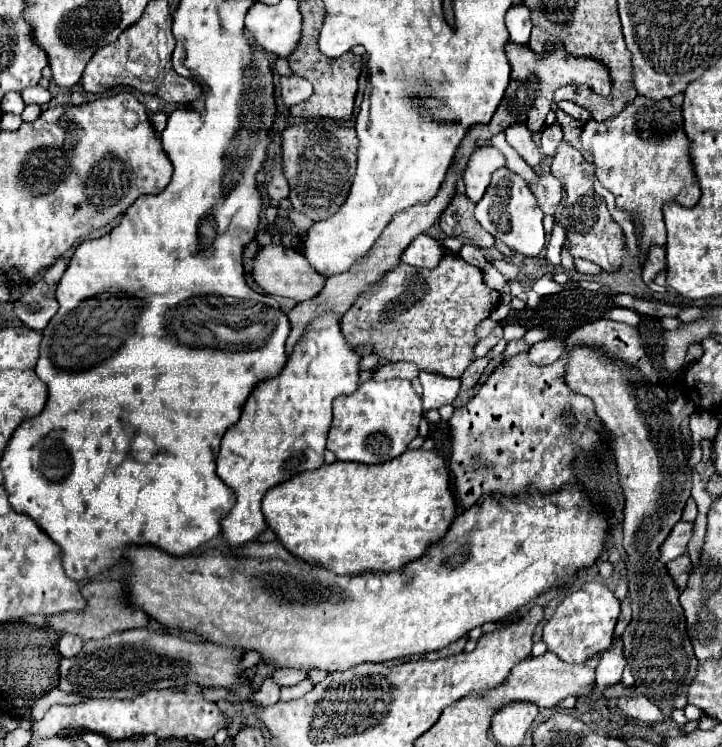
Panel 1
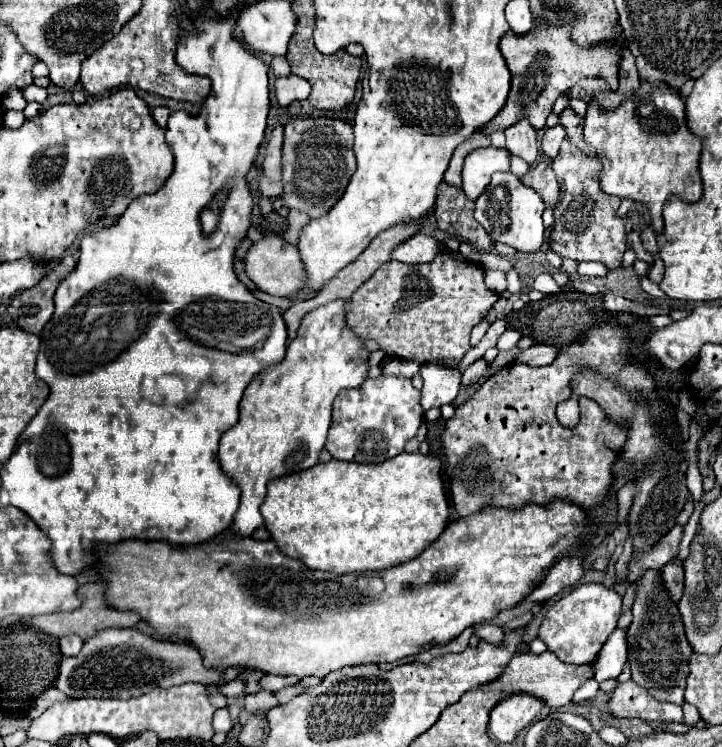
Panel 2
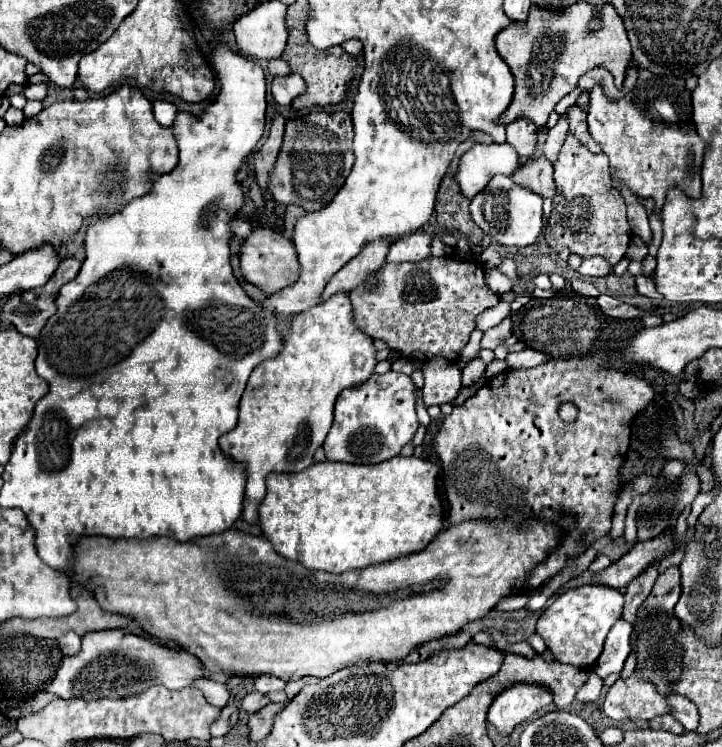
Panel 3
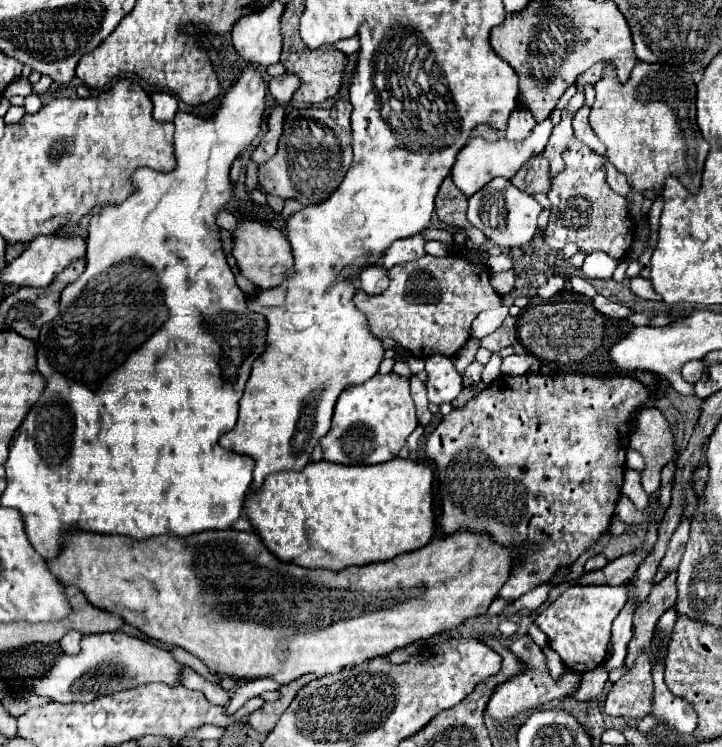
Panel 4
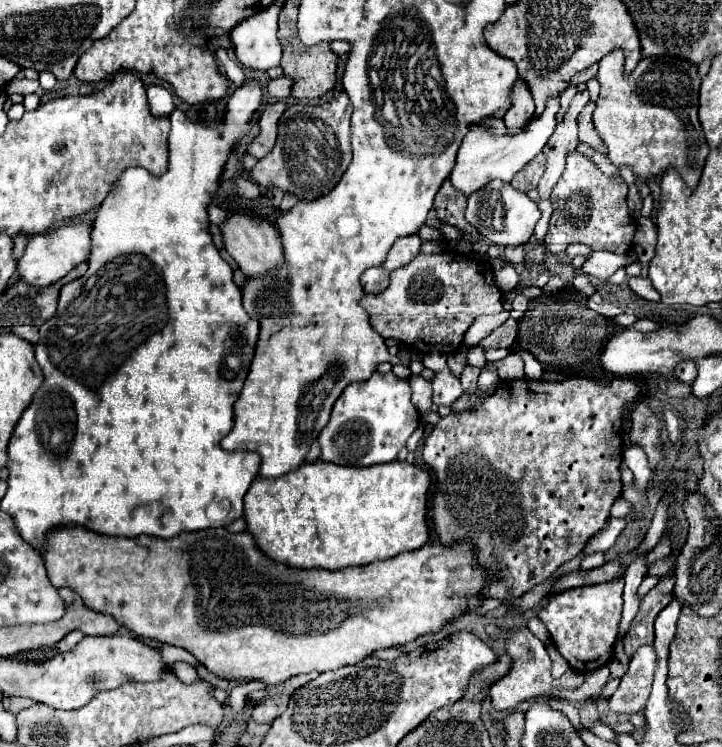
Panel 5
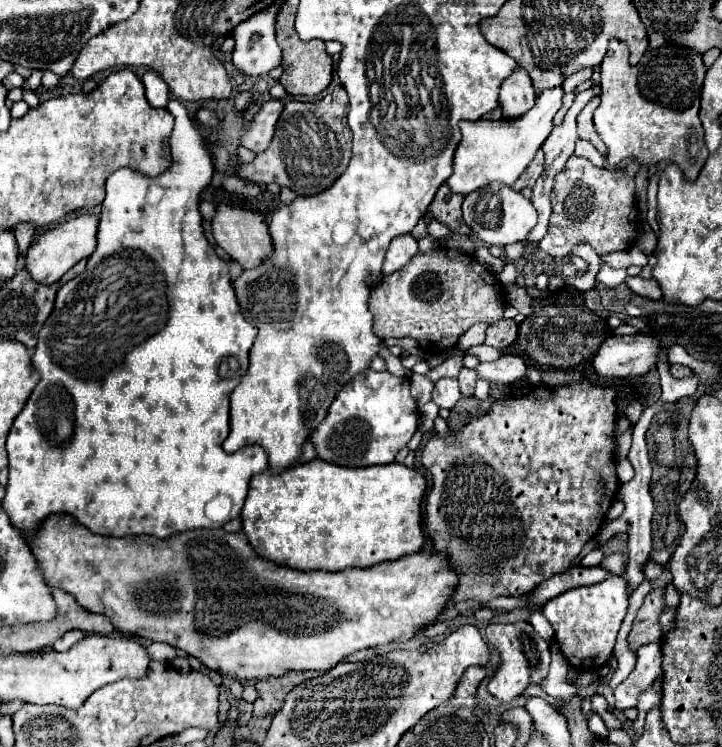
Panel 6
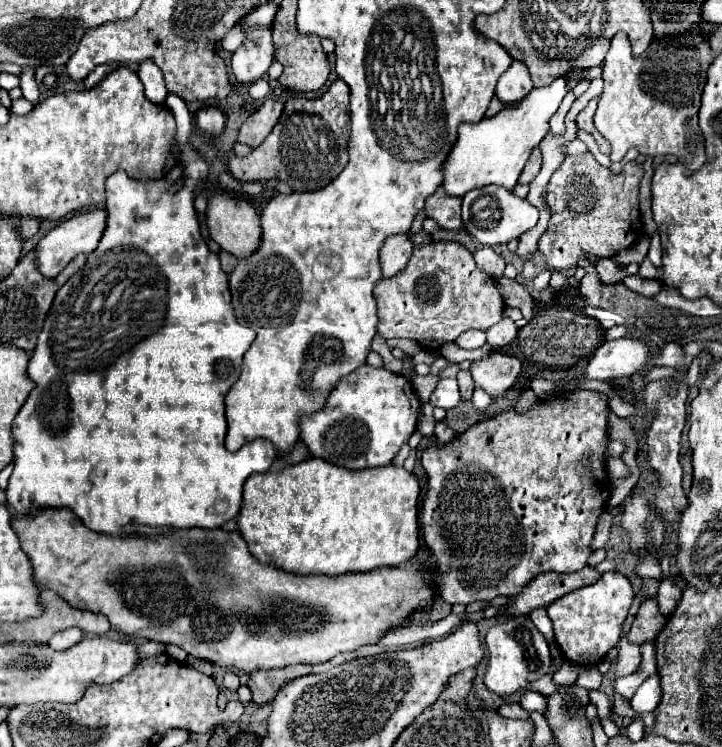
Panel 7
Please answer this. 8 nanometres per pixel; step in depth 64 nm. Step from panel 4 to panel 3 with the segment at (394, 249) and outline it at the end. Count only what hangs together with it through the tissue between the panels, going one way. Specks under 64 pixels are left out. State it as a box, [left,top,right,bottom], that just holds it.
[386,230,432,262]

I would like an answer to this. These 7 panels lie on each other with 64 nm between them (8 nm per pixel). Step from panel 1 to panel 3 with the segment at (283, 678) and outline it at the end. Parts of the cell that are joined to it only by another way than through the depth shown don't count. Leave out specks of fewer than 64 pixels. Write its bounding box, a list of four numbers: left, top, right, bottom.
[254,676,282,694]

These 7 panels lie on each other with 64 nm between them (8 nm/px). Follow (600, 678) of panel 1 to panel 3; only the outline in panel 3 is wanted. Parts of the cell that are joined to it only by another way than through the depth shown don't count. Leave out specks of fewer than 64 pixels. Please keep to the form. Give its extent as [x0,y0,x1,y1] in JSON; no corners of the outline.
[596,620,632,678]

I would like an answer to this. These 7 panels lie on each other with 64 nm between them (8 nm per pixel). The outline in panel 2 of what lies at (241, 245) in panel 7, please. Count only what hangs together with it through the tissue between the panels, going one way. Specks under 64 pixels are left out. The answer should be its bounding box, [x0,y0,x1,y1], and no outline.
[244,234,306,296]

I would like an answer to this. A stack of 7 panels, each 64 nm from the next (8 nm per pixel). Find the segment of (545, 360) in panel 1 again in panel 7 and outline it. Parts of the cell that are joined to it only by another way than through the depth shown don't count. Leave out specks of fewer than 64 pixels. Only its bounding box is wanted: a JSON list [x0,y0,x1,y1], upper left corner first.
[470,350,522,400]

